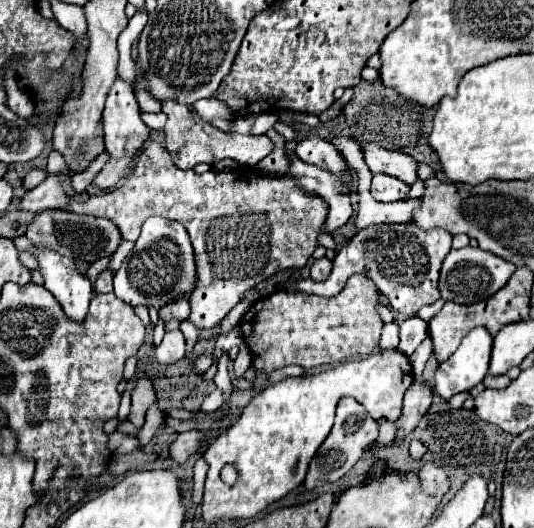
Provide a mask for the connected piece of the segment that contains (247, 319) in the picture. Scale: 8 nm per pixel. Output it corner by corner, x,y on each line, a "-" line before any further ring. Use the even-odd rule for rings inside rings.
365,275
349,277
345,289
335,297
275,291
255,301
241,319
245,341
253,353
251,367
263,373
291,363
311,369
375,353
383,327
375,311
377,301
377,287
373,287
373,281
367,281

